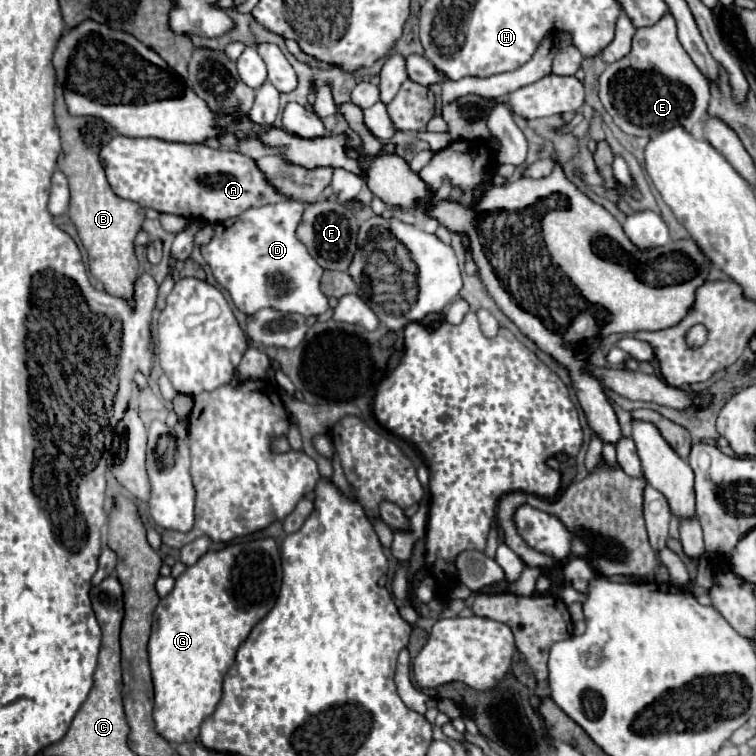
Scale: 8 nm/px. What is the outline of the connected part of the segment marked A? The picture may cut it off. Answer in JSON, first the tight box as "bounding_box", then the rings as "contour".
{"bounding_box":[99,135,289,223],"contour":[[[117,135],[101,149],[99,157],[109,185],[119,197],[185,219],[193,217],[221,223],[241,215],[245,209],[289,199],[269,185],[267,177],[257,169],[257,163],[251,157],[239,151],[211,149],[203,143],[171,143],[153,137],[133,139]]]}

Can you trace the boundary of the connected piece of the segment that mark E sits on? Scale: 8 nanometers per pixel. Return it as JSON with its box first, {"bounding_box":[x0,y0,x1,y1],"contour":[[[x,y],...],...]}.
{"bounding_box":[599,13,709,137],"contour":[[[671,13],[651,27],[637,29],[631,53],[609,63],[599,77],[599,99],[605,111],[621,131],[635,137],[657,137],[677,125],[691,131],[707,115],[709,97],[709,81],[681,47]]]}

